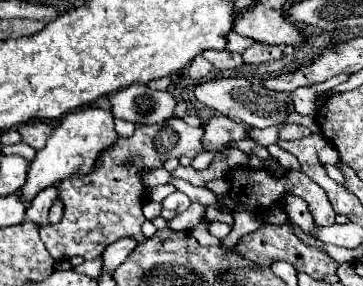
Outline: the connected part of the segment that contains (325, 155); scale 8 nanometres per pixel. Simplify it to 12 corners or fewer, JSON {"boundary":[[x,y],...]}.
{"boundary":[[330,144],[320,150],[320,162],[338,166],[340,156]]}

